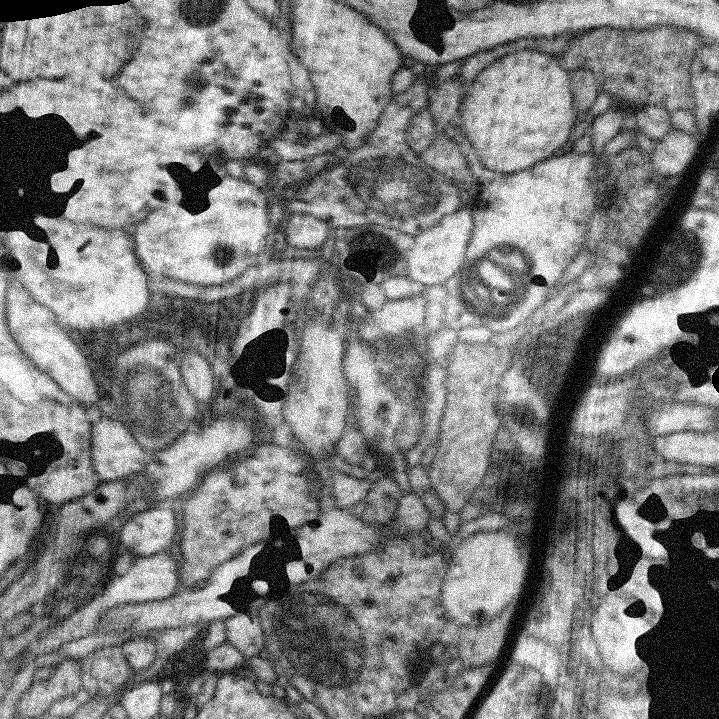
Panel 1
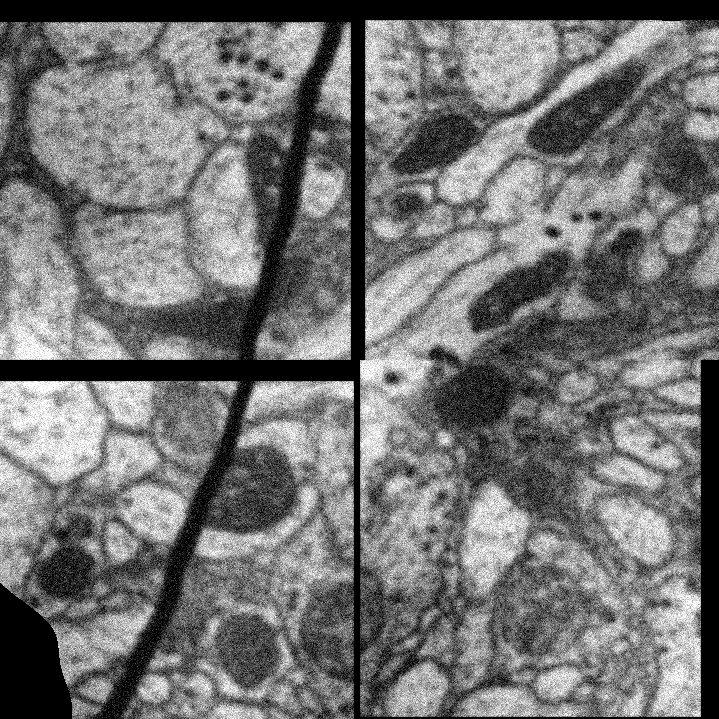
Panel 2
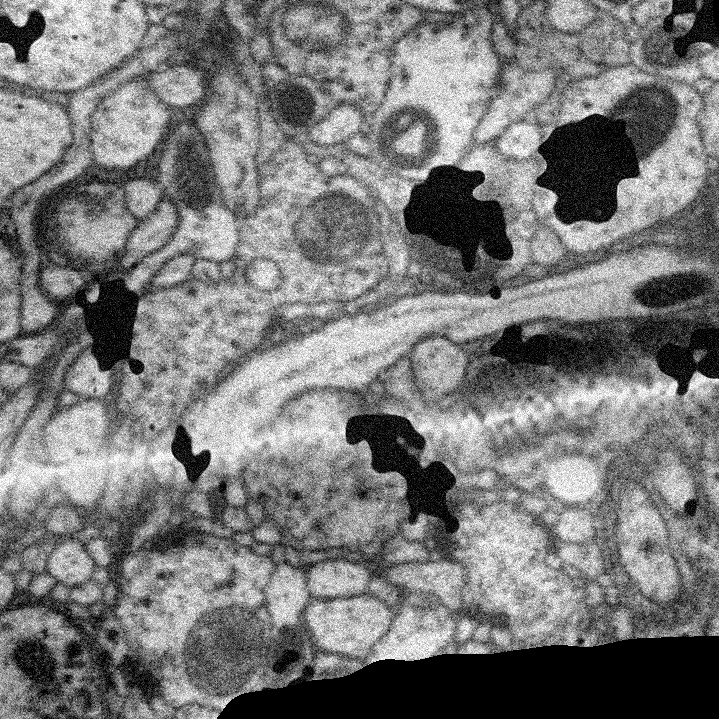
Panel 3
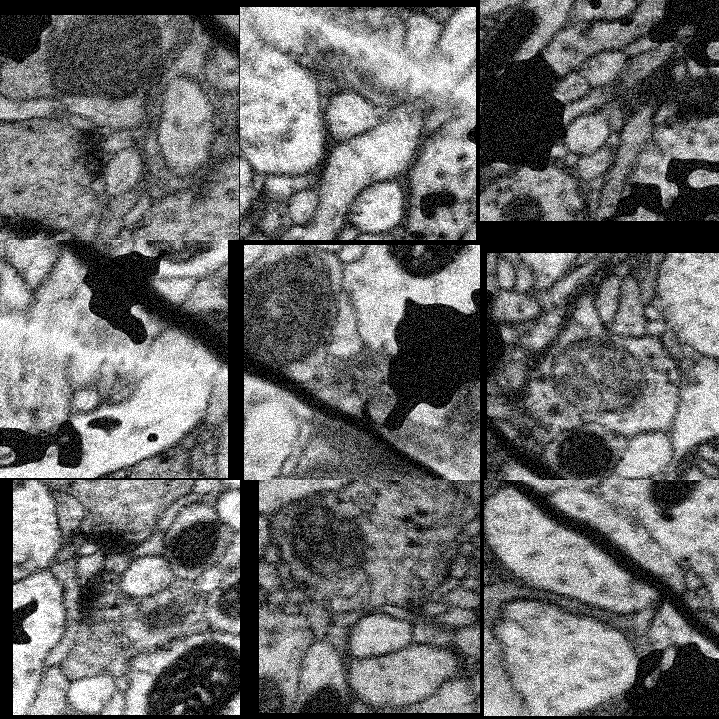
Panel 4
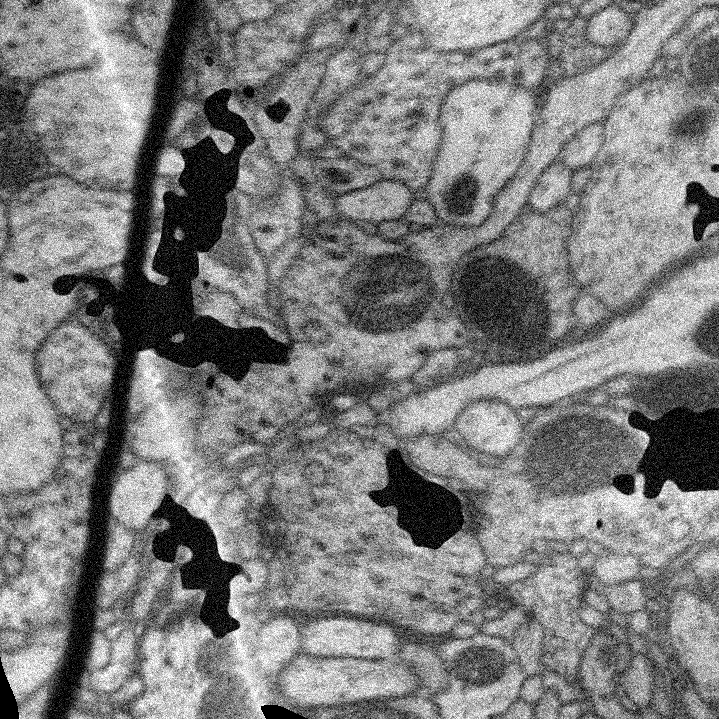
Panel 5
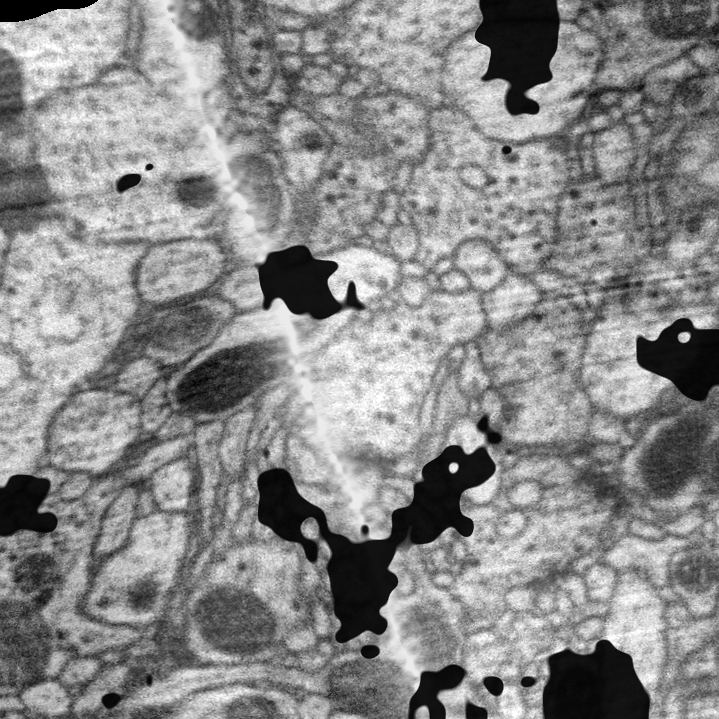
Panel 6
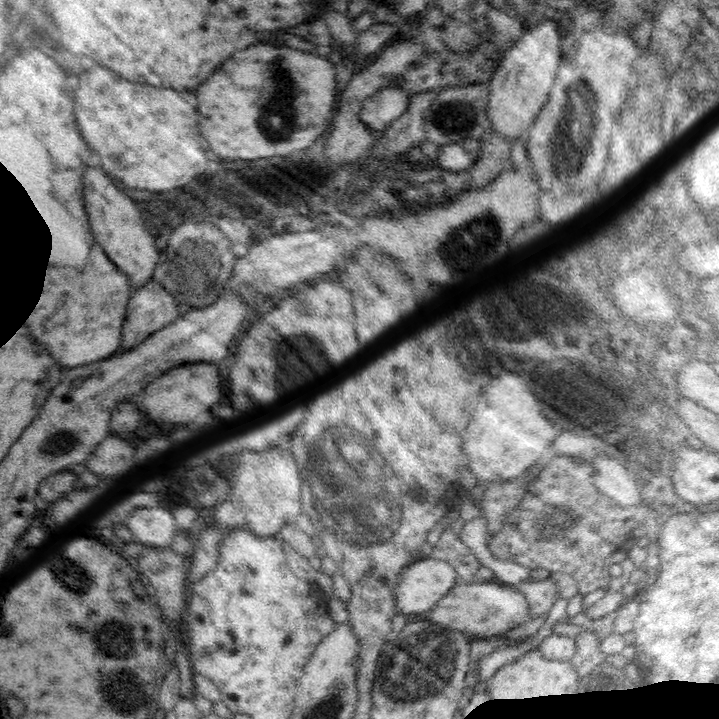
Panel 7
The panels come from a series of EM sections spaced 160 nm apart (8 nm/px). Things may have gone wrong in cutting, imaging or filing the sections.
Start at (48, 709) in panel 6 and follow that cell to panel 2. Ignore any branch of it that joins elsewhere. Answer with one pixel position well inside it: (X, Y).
(152, 688)

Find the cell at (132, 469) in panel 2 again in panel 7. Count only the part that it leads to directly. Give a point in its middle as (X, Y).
(148, 311)

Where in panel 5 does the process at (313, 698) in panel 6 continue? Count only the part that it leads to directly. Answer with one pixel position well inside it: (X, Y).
(278, 637)

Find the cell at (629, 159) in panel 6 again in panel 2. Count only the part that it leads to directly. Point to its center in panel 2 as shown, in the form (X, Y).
(708, 91)

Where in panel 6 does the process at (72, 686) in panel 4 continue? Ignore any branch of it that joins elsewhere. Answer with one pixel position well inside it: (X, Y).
(514, 299)

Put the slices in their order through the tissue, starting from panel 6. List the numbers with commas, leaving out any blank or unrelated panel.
6, 5, 3, 4, 1, 7, 2

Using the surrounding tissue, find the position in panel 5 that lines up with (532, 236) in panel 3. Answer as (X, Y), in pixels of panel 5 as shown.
(574, 285)

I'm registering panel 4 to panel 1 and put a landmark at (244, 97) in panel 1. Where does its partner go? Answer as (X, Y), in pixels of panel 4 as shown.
(717, 500)

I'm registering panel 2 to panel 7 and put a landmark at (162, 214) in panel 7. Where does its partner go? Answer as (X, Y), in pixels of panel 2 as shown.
(148, 341)

